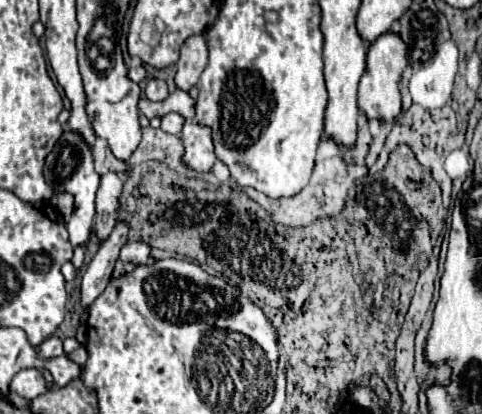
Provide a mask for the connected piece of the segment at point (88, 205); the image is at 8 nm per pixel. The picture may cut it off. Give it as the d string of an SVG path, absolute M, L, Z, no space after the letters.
M65 131L61 139L57 141L57 147L49 153L45 163L45 179L57 193L73 193L75 195L75 211L71 215L71 221L67 223L69 229L69 243L73 247L85 245L91 237L93 219L95 219L95 193L99 187L99 175L93 169L93 157L91 149L81 143L81 137L73 131Z

